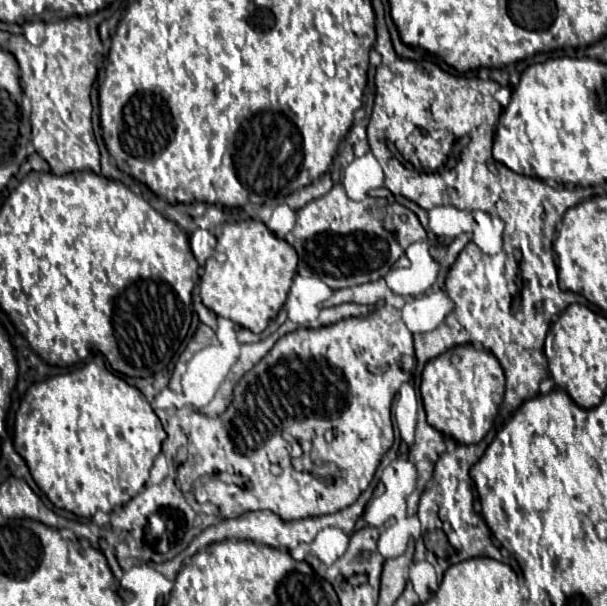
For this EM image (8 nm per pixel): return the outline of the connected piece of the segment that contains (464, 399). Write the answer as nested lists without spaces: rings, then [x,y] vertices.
[[[458,345],[426,363],[420,393],[428,423],[434,429],[462,445],[478,443],[490,431],[504,399],[504,371],[490,351]]]

